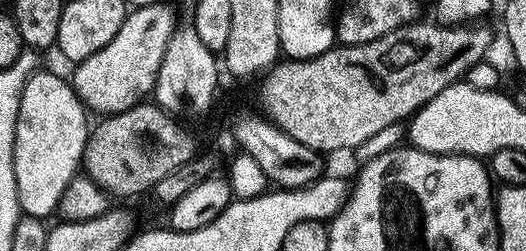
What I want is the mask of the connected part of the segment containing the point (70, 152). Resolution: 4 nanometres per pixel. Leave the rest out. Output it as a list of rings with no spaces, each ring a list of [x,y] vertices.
[[[43,71],[29,79],[20,98],[20,120],[16,126],[16,184],[23,214],[48,221],[51,215],[55,216],[59,212],[62,193],[66,193],[70,181],[81,174],[84,151],[90,136],[90,115],[71,82],[64,80],[63,83],[58,76]]]

